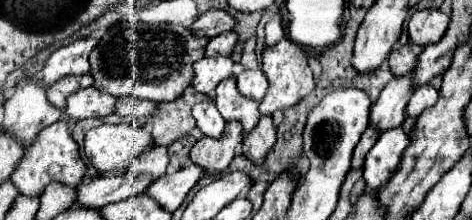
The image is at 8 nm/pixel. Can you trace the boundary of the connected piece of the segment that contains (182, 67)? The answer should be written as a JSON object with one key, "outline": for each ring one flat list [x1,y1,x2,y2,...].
{"outline":[[140,23,136,27,118,25,110,29,90,53,90,67,94,79,90,75,84,75,84,77,68,77,64,81,58,81,52,89,46,91,48,101,60,111,64,111,66,99,72,93,92,85,114,97,132,95,154,103,174,101,192,83,194,77,192,65,204,57,208,41,210,37,196,37,192,29,182,25,170,25,170,23,160,23,160,25]]}

